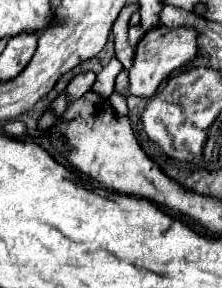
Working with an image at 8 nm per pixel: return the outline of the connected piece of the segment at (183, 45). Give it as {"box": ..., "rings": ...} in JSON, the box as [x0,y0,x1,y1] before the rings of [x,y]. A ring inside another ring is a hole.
{"box":[129,24,199,98],"rings":[[[157,24],[149,32],[145,32],[145,36],[137,44],[133,66],[129,68],[129,94],[151,98],[157,92],[159,84],[167,80],[171,72],[193,62],[197,58],[197,52],[199,46],[195,40],[195,32],[191,32],[191,28],[163,28],[161,24]]]}

